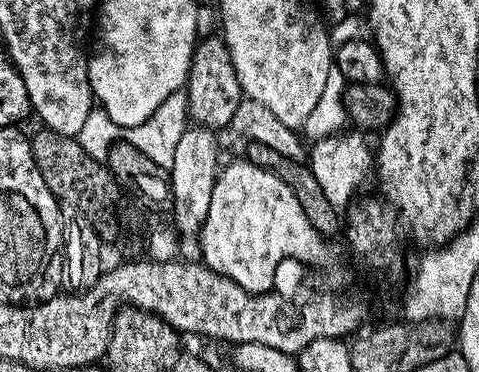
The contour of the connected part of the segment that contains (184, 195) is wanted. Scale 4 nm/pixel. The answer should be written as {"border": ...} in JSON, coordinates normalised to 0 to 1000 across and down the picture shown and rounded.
{"border":[[[390,341],[376,379],[367,387],[359,441],[351,452],[355,473],[355,513],[361,522],[361,559],[355,567],[363,602],[378,634],[388,642],[376,672],[386,696],[405,699],[420,685],[411,634],[422,618],[424,597],[432,589],[436,551],[443,543],[443,505],[449,503],[455,435],[455,382],[449,352],[430,341]]]}

